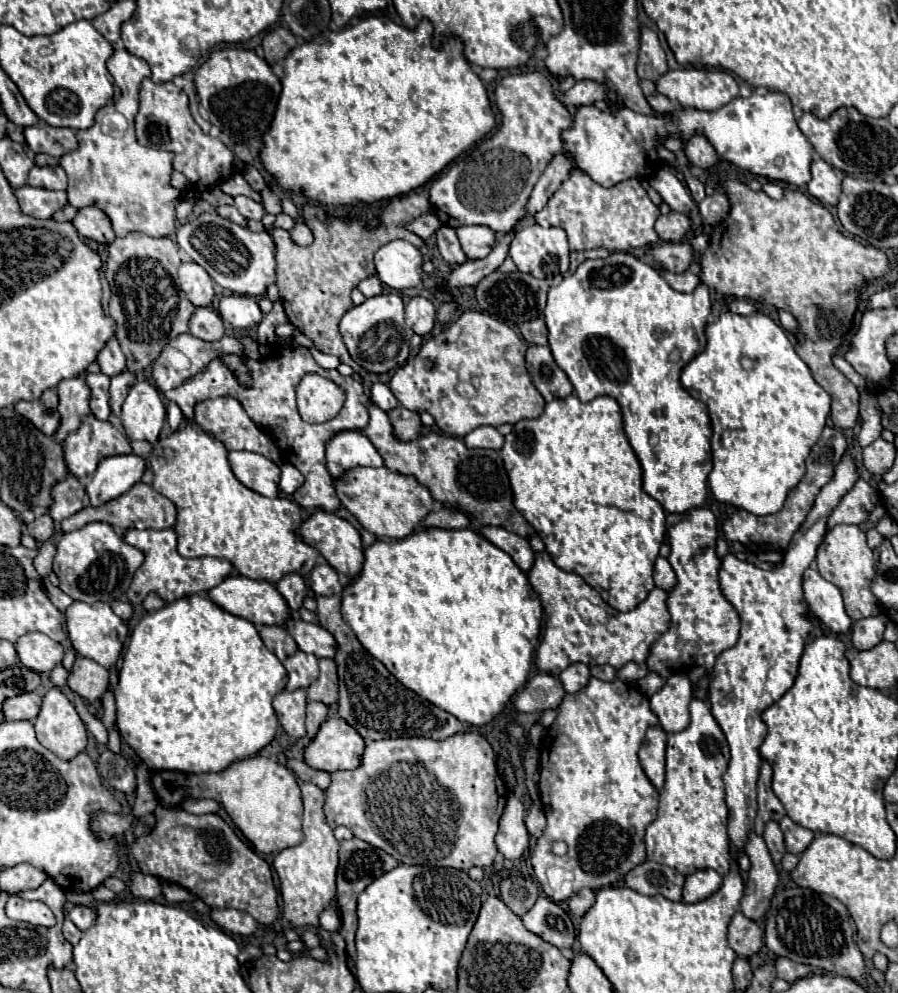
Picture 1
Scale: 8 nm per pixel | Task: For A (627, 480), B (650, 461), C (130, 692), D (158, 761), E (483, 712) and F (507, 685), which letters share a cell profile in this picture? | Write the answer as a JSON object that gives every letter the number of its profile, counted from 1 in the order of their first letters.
{"A":1,"B":2,"C":3,"D":3,"E":4,"F":4}

